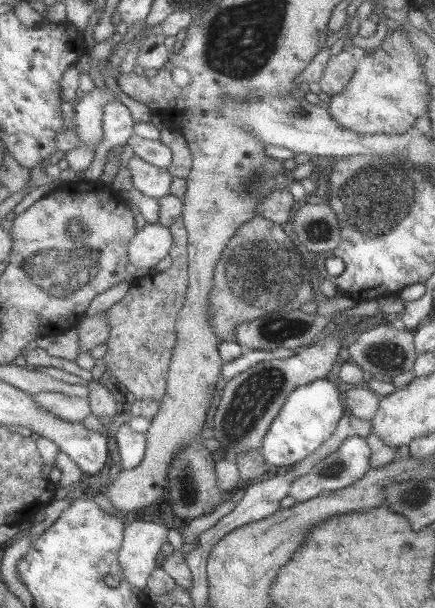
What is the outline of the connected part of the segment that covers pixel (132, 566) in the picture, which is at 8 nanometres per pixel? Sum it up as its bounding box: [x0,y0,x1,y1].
[120,520,170,590]

